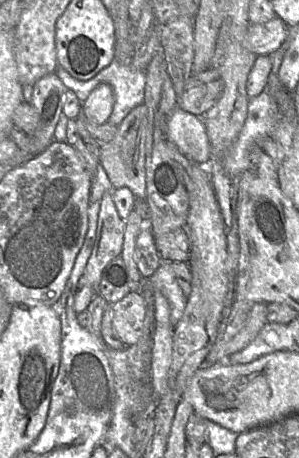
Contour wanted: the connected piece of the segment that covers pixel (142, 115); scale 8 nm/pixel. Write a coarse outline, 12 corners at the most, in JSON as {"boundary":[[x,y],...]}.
{"boundary":[[148,108],[130,111],[100,148],[115,189],[146,199]]}

